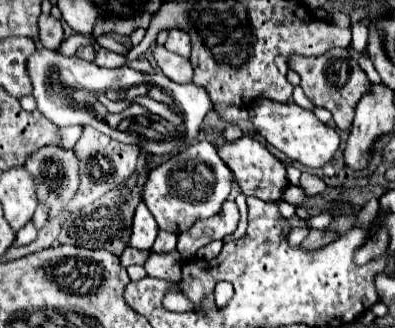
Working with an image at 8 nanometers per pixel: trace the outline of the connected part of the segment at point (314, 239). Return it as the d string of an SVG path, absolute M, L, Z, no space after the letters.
M310 230L310 234L306 236L306 240L300 244L304 250L316 250L322 248L330 242L334 242L338 238L336 232L326 232L326 230Z

